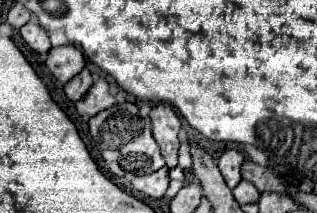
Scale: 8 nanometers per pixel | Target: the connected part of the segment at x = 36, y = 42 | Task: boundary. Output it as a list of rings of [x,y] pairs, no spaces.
[[[25,24],[23,28],[21,28],[21,36],[23,36],[23,40],[29,44],[29,48],[31,50],[35,50],[35,52],[49,52],[51,50],[51,42],[49,42],[49,36],[47,36],[47,32],[39,26],[39,24]]]

